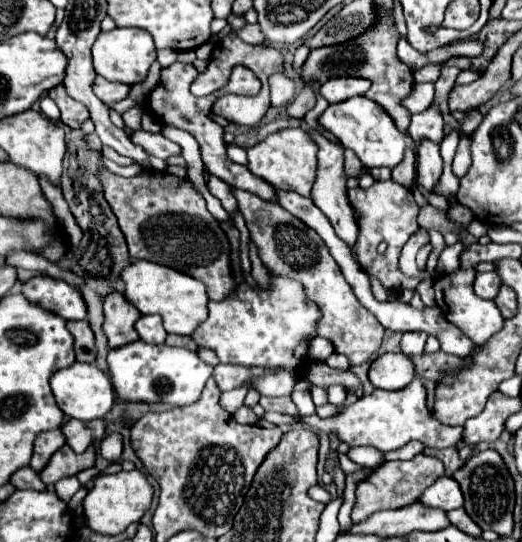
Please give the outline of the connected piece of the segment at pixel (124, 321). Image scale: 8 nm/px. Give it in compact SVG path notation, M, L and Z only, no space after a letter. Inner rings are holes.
M113 292L103 298L103 312L105 322L103 330L109 340L109 348L121 348L129 342L137 342L139 336L133 328L133 324L139 320L139 310L131 306L121 292Z

